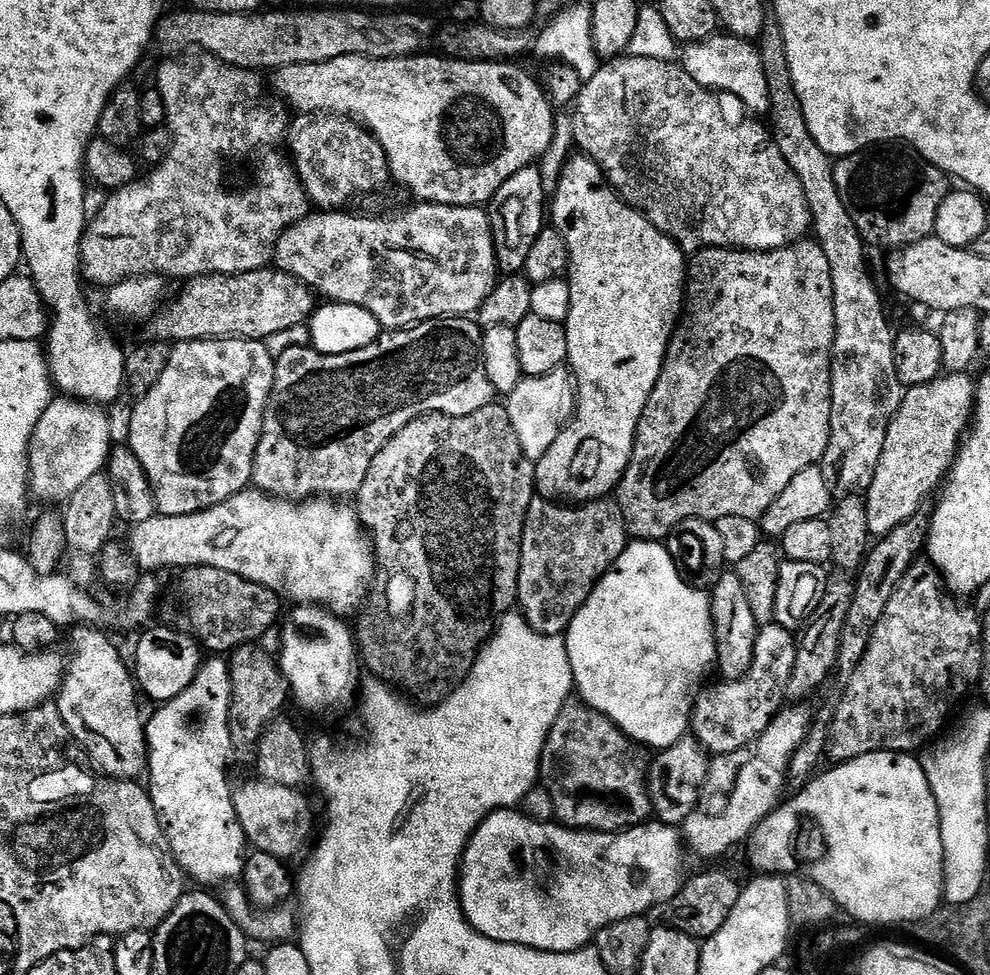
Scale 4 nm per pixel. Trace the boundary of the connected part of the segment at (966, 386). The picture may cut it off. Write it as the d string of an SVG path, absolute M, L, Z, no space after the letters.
M941 375L923 390L917 391L900 408L900 413L889 422L884 432L885 444L881 447L881 457L871 469L872 481L868 484L866 495L866 522L871 535L883 538L891 534L898 525L906 522L921 509L920 502L931 492L936 483L945 479L946 469L958 451L958 441L965 431L964 419L970 416L970 405L974 400L974 380L971 375Z

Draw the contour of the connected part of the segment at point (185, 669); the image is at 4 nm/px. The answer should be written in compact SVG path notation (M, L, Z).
M166 626L154 627L149 627L139 635L141 638L136 648L134 676L139 689L161 704L173 700L193 684L204 661L204 650L198 639L191 634Z

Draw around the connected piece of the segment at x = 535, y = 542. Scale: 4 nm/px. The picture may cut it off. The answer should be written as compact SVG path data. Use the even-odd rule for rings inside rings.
M611 499L594 500L591 504L579 506L548 506L544 512L544 525L536 524L528 526L524 530L523 548L521 550L521 570L518 574L517 590L518 608L523 616L530 616L528 627L533 632L543 635L556 635L567 633L568 624L572 621L570 612L578 614L578 610L586 602L586 598L592 591L590 586L596 586L594 576L602 570L609 570L613 562L618 559L630 543L628 529L624 526L624 517L620 515L620 509ZM546 576L554 578L556 588L540 588L538 584L534 590L534 582L546 580Z

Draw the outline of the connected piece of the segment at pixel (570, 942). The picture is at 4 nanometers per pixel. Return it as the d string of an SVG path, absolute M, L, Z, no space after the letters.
M497 810L492 812L472 833L471 840L468 841L468 845L472 848L470 854L463 854L462 863L466 865L466 876L459 876L459 893L460 902L466 902L466 911L463 914L470 914L470 919L468 923L472 925L472 929L476 932L481 932L486 938L491 940L497 940L498 942L506 942L507 944L521 944L527 948L537 948L539 952L579 952L581 950L587 949L588 944L597 939L601 935L601 932L605 927L610 924L618 924L620 920L630 919L635 917L637 914L648 914L655 904L664 904L667 900L675 901L678 896L678 887L676 888L676 840L678 844L678 832L675 827L665 827L661 826L659 823L652 822L647 826L633 826L627 830L621 831L619 834L613 835L608 845L604 848L605 837L600 834L580 834L576 841L569 846L568 852L564 852L559 847L553 850L550 854L550 858L546 860L546 866L550 870L556 868L556 876L550 882L550 892L547 892L548 886L546 882L540 878L538 882L532 880L532 876L520 876L516 874L516 866L514 866L514 856L516 856L516 850L524 850L526 852L526 860L530 862L532 858L532 850L538 850L538 852L544 852L546 848L549 848L553 841L548 836L548 832L540 824L535 824L532 820L524 820L520 824L519 811L516 810Z

